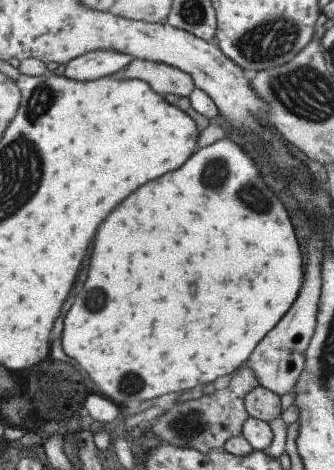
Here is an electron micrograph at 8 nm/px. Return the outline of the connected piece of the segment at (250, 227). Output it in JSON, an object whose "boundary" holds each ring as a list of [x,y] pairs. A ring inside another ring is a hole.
{"boundary":[[[223,138],[198,150],[181,170],[169,172],[169,174],[165,174],[165,178],[149,182],[149,186],[145,186],[143,190],[137,190],[137,194],[127,198],[101,224],[101,230],[97,232],[95,250],[91,256],[89,278],[87,278],[81,294],[77,296],[73,308],[67,314],[61,345],[67,356],[77,360],[85,368],[92,382],[100,391],[99,394],[113,401],[119,408],[134,406],[137,405],[137,402],[145,402],[145,400],[155,400],[155,398],[161,398],[163,394],[187,392],[199,384],[211,384],[217,378],[231,374],[239,364],[248,360],[259,343],[287,315],[289,308],[297,299],[303,278],[299,246],[283,206],[259,180],[257,168],[247,158],[247,154],[231,140]],[[131,272],[133,274],[137,272],[137,276],[139,276],[137,280],[141,280],[141,286],[149,286],[149,296],[135,294],[135,286],[129,282]]]}

